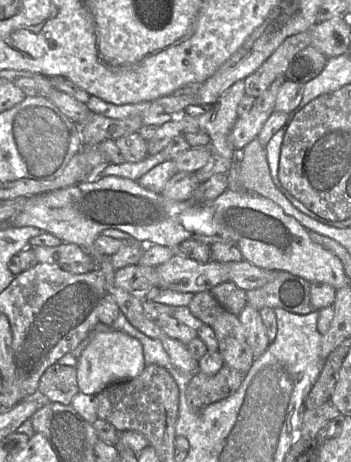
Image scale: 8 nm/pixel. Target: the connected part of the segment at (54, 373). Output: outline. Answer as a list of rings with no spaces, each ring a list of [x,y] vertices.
[[[55,363],[49,366],[39,380],[38,395],[46,402],[71,405],[73,397],[79,392],[77,368]]]

